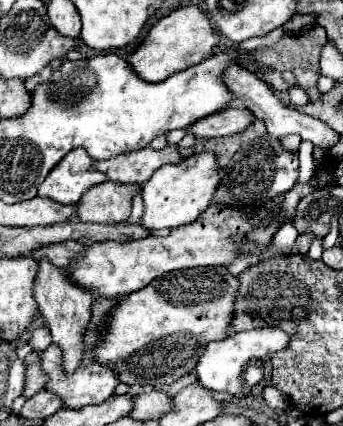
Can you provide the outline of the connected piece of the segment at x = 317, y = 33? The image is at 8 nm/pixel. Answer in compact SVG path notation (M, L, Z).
M314 26L302 34L296 34L296 36L284 36L280 42L276 42L274 46L270 48L262 48L262 50L256 50L252 54L252 60L254 60L254 66L258 68L260 72L260 78L264 78L275 91L285 91L289 89L289 85L284 82L282 78L282 72L290 70L296 78L296 82L300 88L304 88L306 94L310 96L310 100L318 100L320 98L320 92L318 92L318 78L320 78L320 66L318 66L318 60L320 60L320 52L324 48L324 28L322 26Z

